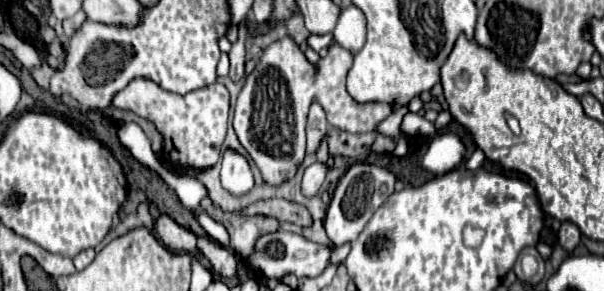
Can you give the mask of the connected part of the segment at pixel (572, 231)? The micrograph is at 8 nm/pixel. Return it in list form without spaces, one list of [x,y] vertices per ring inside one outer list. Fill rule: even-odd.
[[[561,223],[561,229],[557,233],[557,239],[559,239],[559,245],[565,249],[565,251],[573,251],[577,245],[579,245],[579,239],[581,239],[581,231],[577,225],[573,223]]]

